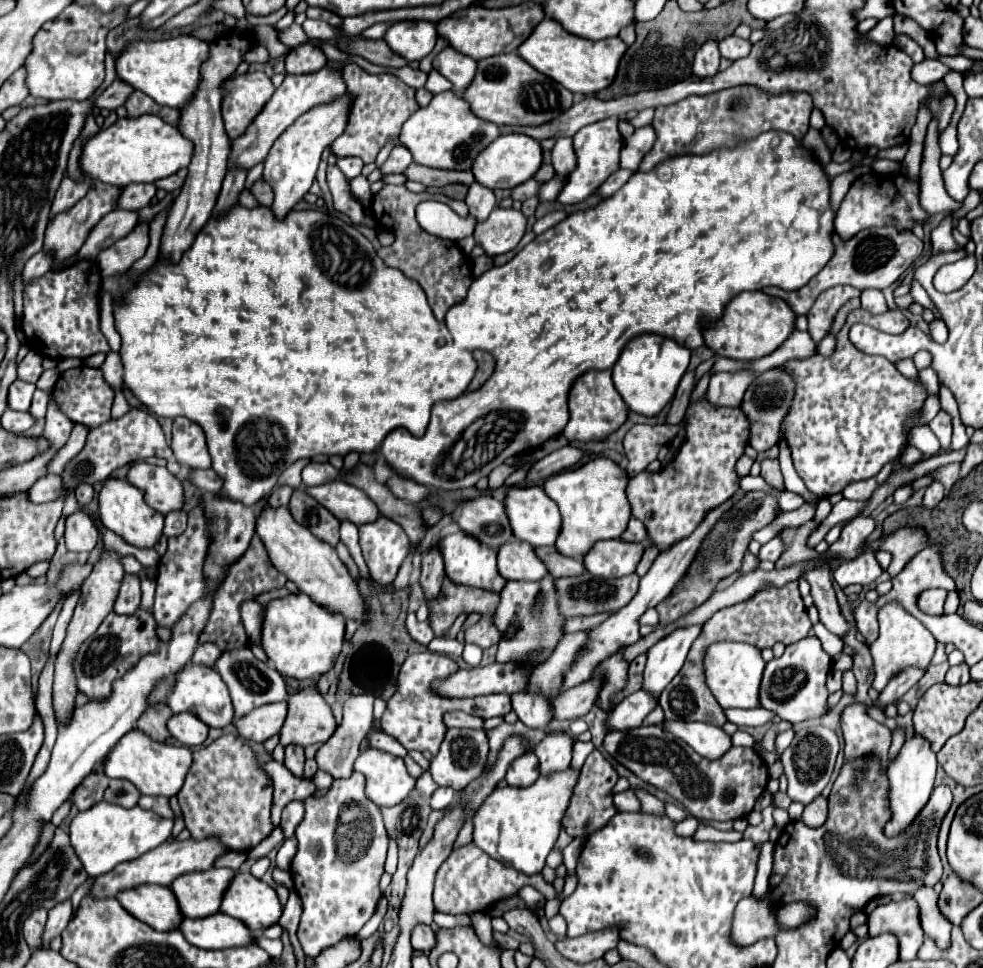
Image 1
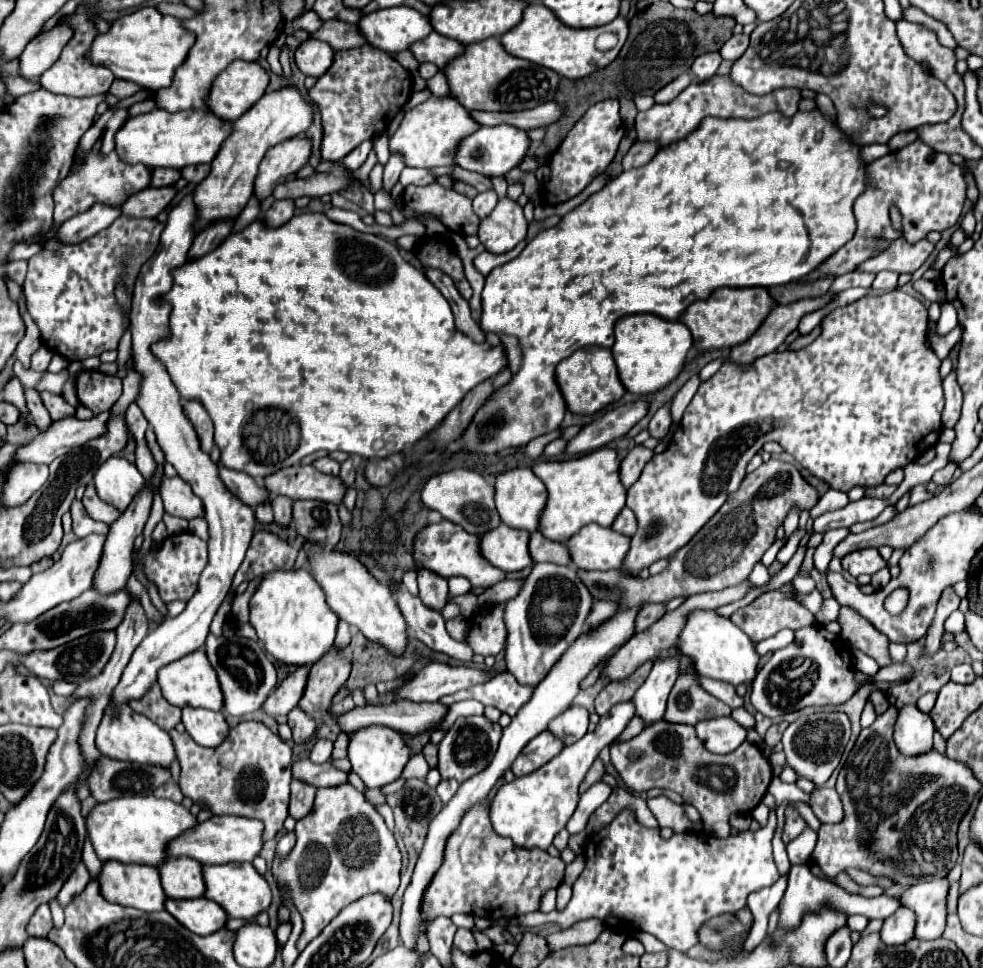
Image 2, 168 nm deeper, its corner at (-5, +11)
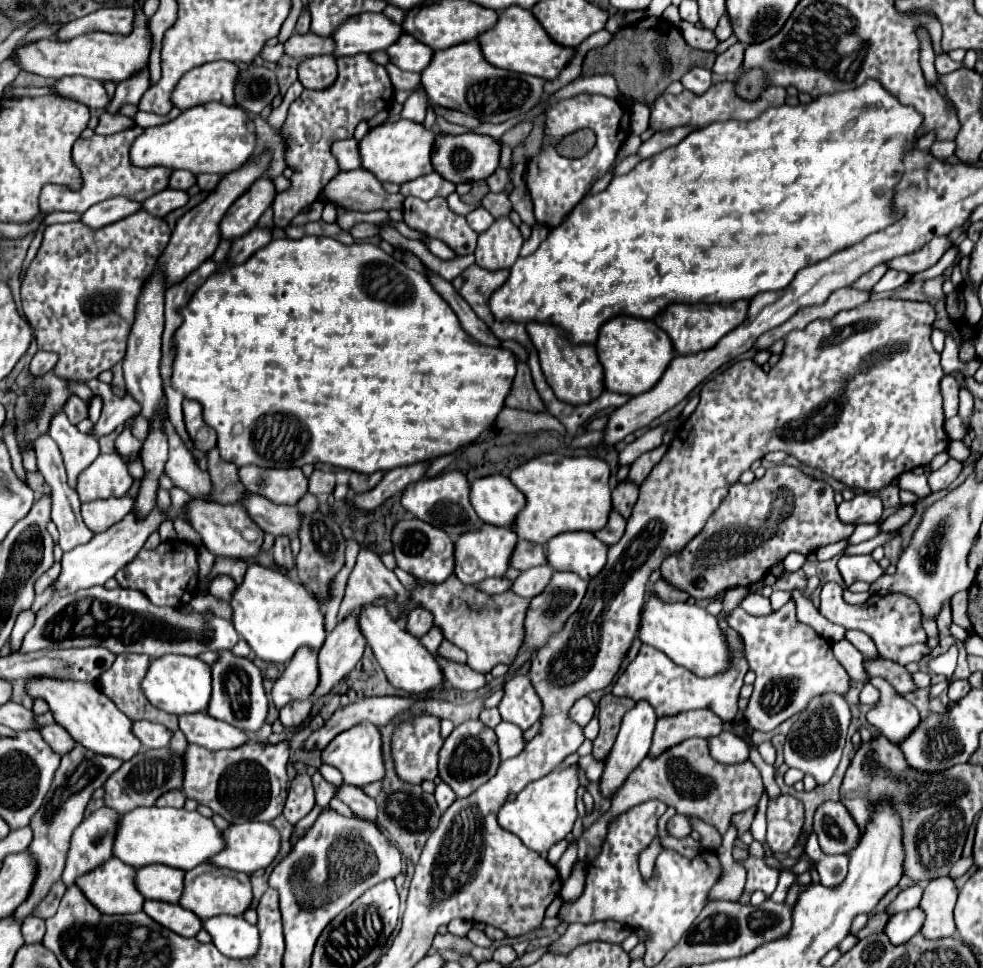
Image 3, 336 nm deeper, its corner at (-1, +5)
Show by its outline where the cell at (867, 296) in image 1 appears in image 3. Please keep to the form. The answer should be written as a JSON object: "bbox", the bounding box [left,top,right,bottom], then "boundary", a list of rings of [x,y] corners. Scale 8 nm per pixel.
{"bbox":[873,270,911,292],"boundary":[[[887,270],[885,276],[875,284],[873,292],[885,292],[885,290],[893,290],[897,286],[901,286],[903,282],[907,282],[911,278],[911,274],[907,272],[895,272],[895,270]]]}

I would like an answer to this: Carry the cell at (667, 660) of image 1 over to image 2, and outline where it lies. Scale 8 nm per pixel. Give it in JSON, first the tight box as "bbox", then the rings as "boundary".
{"bbox":[633,660,679,728],"boundary":[[[675,660],[655,662],[649,678],[635,692],[633,696],[635,716],[643,720],[645,728],[663,718],[667,696],[677,680],[677,670],[679,670],[679,662],[675,664]]]}

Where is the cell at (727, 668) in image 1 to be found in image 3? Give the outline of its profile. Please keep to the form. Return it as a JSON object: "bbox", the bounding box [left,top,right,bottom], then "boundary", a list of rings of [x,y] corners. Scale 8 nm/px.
{"bbox":[639,594,733,678],"boundary":[[[653,594],[643,612],[643,626],[639,636],[641,642],[659,648],[675,664],[685,666],[687,670],[691,670],[701,678],[723,674],[733,666],[733,648],[725,632],[721,630],[719,620],[713,614],[709,614],[705,608],[691,606],[687,602],[665,604]]]}

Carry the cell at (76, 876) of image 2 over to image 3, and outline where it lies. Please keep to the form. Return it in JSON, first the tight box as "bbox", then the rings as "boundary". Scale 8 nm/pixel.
{"bbox":[63,808,121,888],"boundary":[[[99,808],[73,832],[67,864],[63,870],[63,884],[67,888],[75,886],[77,878],[89,874],[111,858],[115,824],[119,822],[119,816],[121,814],[111,812],[111,808]]]}

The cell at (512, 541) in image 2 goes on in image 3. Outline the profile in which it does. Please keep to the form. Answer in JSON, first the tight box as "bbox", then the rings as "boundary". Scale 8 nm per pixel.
{"bbox":[455,524,517,584],"boundary":[[[483,524],[483,528],[475,532],[465,532],[457,542],[455,542],[455,576],[463,584],[479,584],[487,578],[501,578],[511,562],[511,554],[517,546],[517,534],[513,528],[503,528],[503,526],[491,526]]]}

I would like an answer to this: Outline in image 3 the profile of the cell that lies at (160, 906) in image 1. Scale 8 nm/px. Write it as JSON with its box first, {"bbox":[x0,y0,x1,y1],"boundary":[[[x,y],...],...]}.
{"bbox":[77,858,145,914],"boundary":[[[115,858],[81,876],[77,886],[103,914],[135,914],[145,902],[135,888],[135,868]]]}

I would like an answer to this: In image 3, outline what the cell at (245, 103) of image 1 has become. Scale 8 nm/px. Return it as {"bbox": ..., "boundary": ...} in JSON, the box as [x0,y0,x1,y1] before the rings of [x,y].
{"bbox":[175,62,239,110],"boundary":[[[207,62],[183,76],[175,86],[175,106],[187,110],[207,102],[221,102],[235,106],[235,82],[239,80],[239,66],[233,62]]]}

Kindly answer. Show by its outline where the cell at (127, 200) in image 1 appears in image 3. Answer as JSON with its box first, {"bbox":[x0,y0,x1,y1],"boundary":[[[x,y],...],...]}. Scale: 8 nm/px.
{"bbox":[169,172,195,190],"boundary":[[[171,172],[169,188],[187,190],[187,188],[193,186],[193,184],[195,184],[195,174],[191,174],[191,172]]]}

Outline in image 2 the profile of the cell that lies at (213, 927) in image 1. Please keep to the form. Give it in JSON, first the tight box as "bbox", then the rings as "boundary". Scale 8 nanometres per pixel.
{"bbox":[165,898,227,936],"boundary":[[[167,898],[165,910],[177,918],[187,930],[207,936],[217,932],[219,928],[225,926],[227,914],[221,910],[217,902],[211,902],[207,898],[191,898],[191,900],[173,900]]]}

